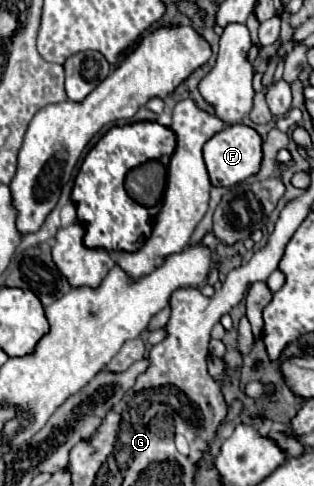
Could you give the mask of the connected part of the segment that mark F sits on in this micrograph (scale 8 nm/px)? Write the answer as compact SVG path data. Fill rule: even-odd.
M225 125L223 131L215 133L203 147L205 165L209 171L209 179L213 187L231 187L247 177L255 175L261 165L261 137L255 129L247 125Z

